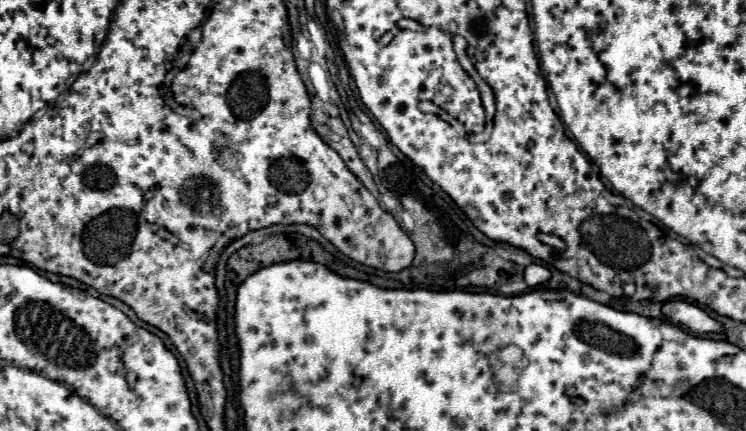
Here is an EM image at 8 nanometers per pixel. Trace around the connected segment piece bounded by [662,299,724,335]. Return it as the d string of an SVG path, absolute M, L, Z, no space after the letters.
M676 299L676 301L666 301L662 307L664 317L674 323L674 325L684 325L694 333L706 335L706 333L722 333L724 325L716 319L712 319L704 309L700 309L694 303Z

